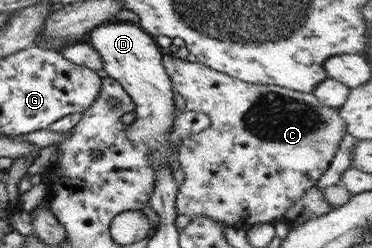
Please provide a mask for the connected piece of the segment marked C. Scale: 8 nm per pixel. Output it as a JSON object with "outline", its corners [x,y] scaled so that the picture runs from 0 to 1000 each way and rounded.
{"outline":[[[452,214],[438,218],[435,262],[446,298],[452,298],[452,315],[457,315],[465,367],[476,367],[495,395],[497,448],[538,448],[538,456],[556,464],[562,480],[554,520],[500,548],[484,573],[484,593],[478,593],[473,657],[476,673],[484,673],[489,694],[495,694],[495,730],[476,754],[476,778],[470,782],[465,851],[473,855],[473,867],[503,867],[513,879],[516,871],[548,863],[548,871],[559,871],[570,887],[602,895],[613,915],[621,915],[629,899],[656,899],[656,907],[675,911],[694,899],[734,899],[739,883],[747,883],[747,875],[763,863],[817,782],[823,762],[831,762],[831,754],[844,750],[855,734],[874,681],[882,677],[892,629],[903,617],[919,544],[930,536],[925,484],[909,460],[911,435],[882,431],[860,415],[860,403],[849,399],[849,387],[836,375],[785,367],[766,351],[747,351],[745,343],[683,343],[661,335],[591,294],[591,286],[565,278],[565,270],[554,270],[543,254],[505,250],[495,238],[462,230]]]}

